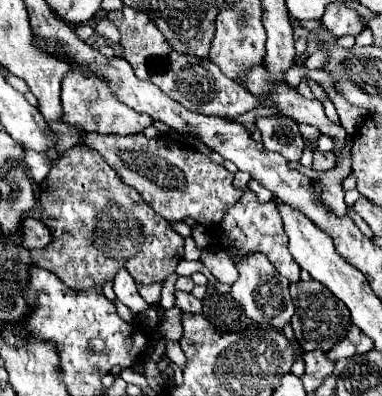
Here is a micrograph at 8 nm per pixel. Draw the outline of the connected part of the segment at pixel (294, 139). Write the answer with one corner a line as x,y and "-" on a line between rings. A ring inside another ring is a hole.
273,116
257,118
257,128
263,134
263,146
271,152
279,152
285,160
299,160
303,152
303,136
293,118

